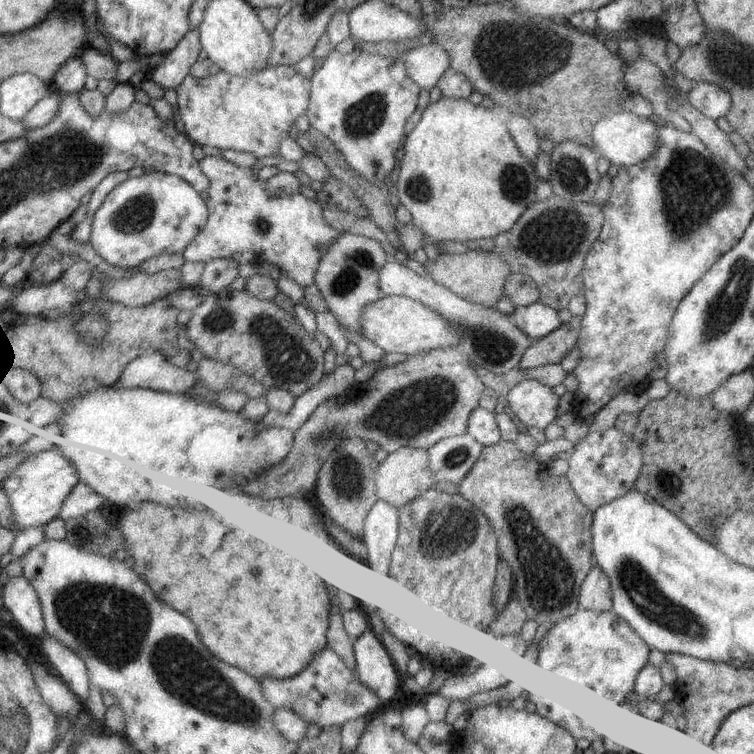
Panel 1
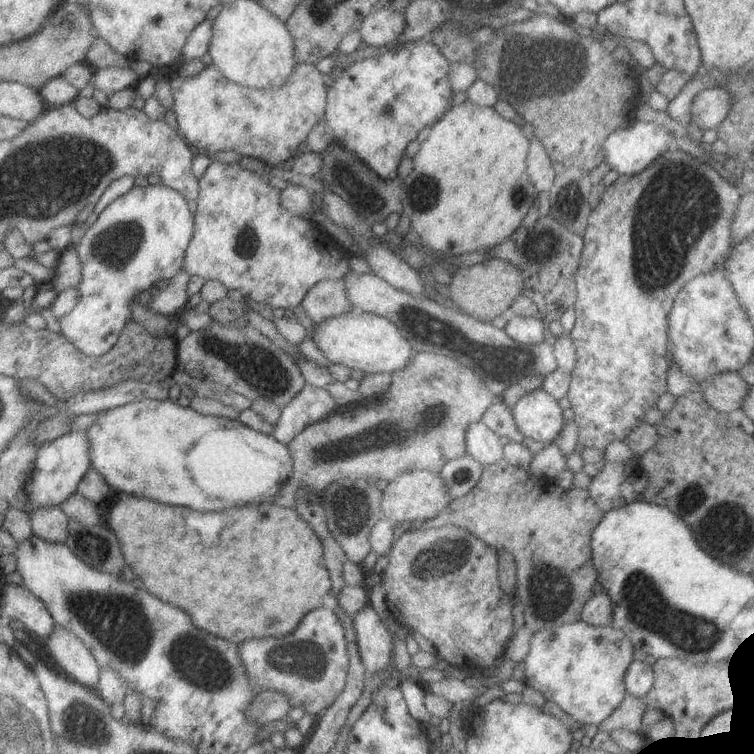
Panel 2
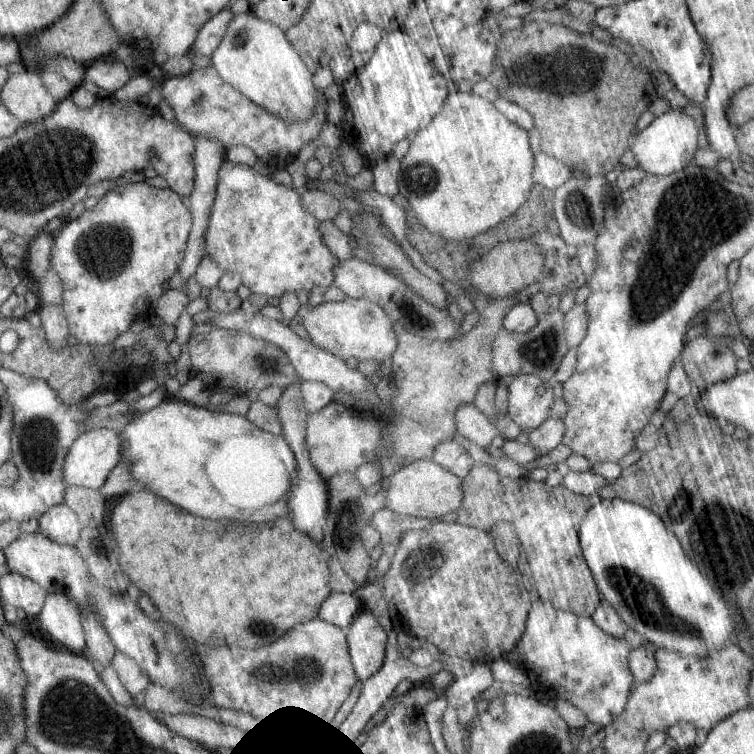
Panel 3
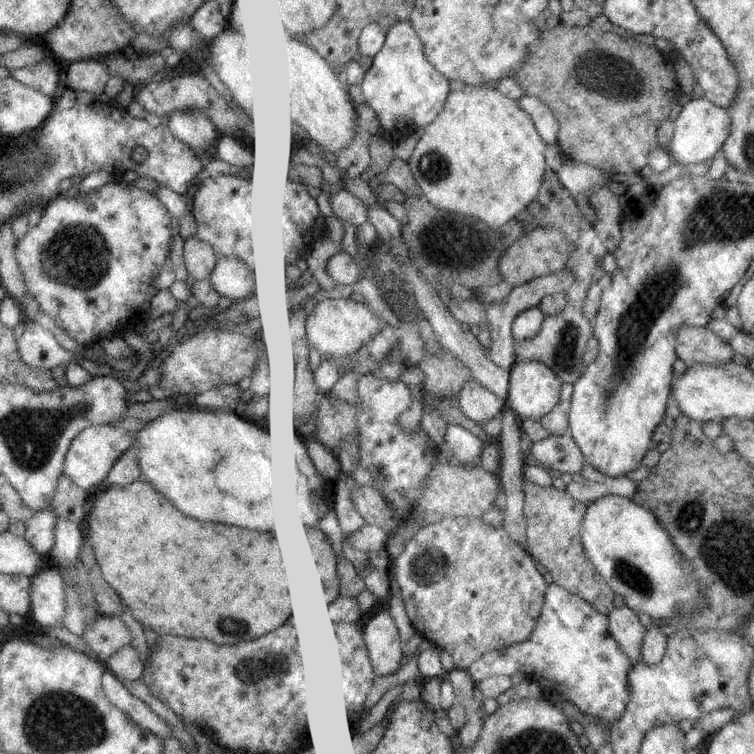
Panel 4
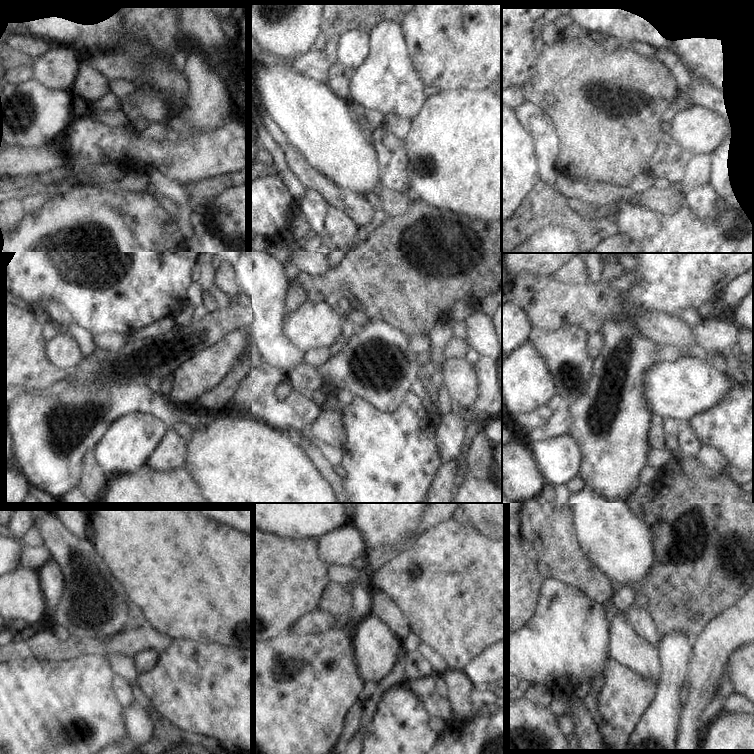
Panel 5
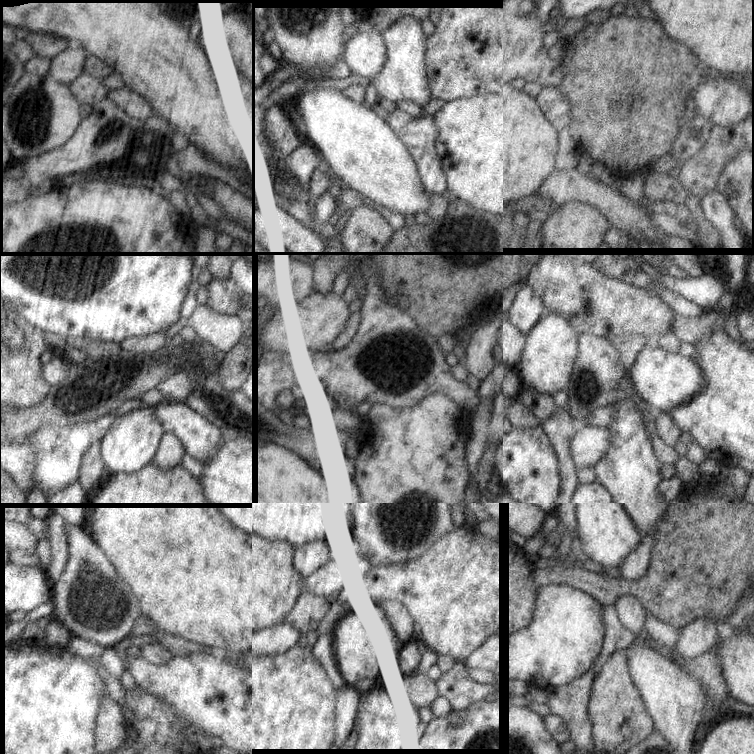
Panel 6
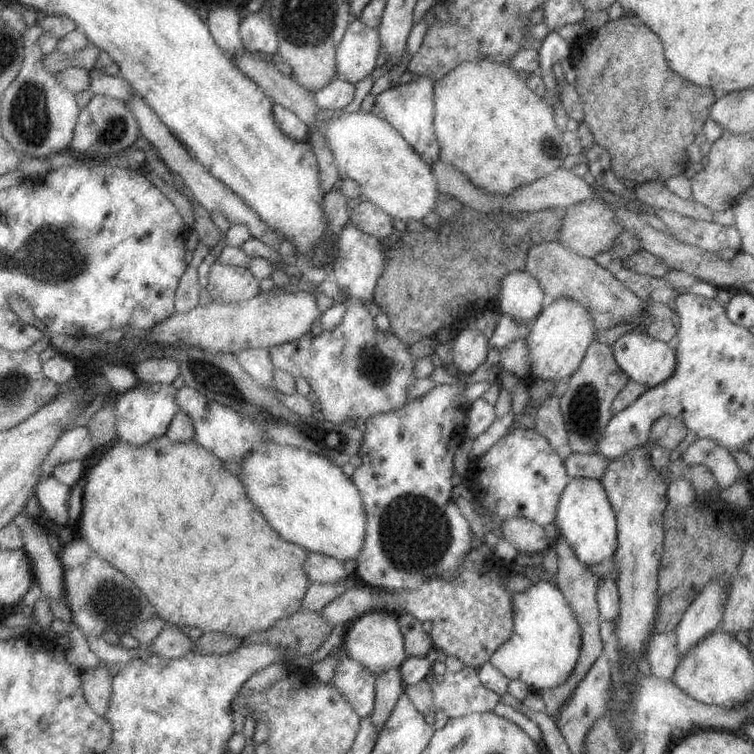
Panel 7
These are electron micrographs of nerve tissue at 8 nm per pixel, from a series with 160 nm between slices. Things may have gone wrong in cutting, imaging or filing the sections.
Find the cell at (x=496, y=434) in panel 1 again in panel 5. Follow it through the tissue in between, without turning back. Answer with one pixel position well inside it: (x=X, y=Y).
(x=459, y=380)

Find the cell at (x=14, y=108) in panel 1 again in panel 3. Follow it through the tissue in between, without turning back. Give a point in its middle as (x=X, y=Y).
(x=25, y=99)

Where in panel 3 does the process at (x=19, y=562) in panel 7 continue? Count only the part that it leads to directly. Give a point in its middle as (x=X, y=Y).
(x=19, y=592)

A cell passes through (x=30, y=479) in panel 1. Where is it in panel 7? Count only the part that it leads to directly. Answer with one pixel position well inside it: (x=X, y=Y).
(x=143, y=412)

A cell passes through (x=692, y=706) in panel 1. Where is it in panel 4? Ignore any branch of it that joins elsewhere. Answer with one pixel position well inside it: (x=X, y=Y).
(x=703, y=671)

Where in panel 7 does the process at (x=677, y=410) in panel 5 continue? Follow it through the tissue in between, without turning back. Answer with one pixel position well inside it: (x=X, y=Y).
(x=646, y=360)

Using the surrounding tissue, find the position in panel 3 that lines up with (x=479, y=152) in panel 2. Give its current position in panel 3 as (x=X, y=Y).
(x=471, y=148)

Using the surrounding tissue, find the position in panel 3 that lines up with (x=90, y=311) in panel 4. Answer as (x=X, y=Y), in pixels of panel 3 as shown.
(x=109, y=309)

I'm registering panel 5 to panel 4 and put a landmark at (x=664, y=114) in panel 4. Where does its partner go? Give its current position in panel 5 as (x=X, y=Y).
(x=646, y=125)

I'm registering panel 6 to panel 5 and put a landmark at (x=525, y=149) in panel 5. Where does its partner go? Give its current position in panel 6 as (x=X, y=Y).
(x=536, y=138)

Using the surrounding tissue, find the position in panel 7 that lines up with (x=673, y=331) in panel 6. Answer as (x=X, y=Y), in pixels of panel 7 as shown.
(x=669, y=326)

